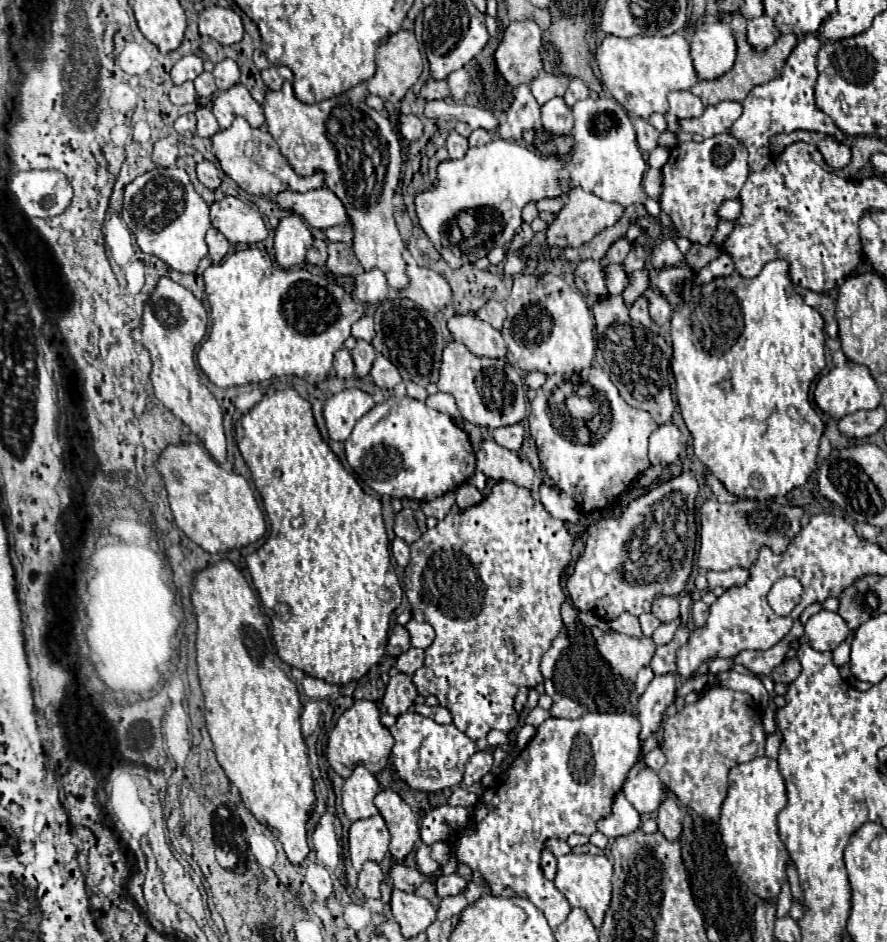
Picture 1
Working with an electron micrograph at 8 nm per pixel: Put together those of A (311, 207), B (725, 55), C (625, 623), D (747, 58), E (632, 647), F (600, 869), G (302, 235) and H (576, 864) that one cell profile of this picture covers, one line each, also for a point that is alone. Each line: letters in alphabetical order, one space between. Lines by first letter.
A
B
C
D
E
F H
G

